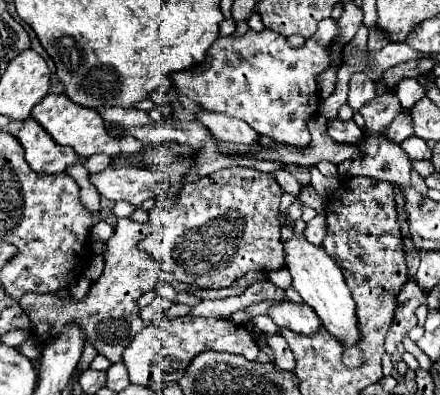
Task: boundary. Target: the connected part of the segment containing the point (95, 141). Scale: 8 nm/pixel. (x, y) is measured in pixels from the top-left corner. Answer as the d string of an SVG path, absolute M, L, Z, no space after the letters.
M47 95L47 97L43 97L43 101L39 105L35 105L35 109L31 111L31 117L43 125L43 129L53 137L55 143L73 147L75 153L81 155L81 157L91 157L95 153L119 155L123 151L131 151L131 153L139 151L133 145L123 149L121 141L117 141L117 139L107 135L105 123L103 123L103 119L101 119L101 115L97 111L73 103L67 95Z

